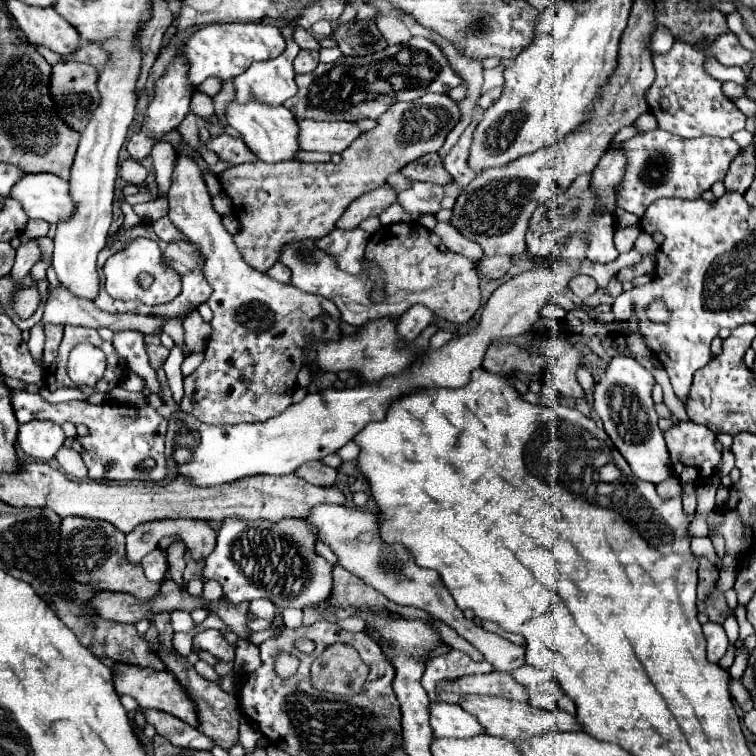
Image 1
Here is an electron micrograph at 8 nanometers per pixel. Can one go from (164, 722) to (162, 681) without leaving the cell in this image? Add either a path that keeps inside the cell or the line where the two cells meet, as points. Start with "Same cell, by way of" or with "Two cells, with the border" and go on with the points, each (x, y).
Two cells, with the border (143, 710), (157, 709), (158, 711), (165, 711), (185, 721), (188, 725), (197, 727)

